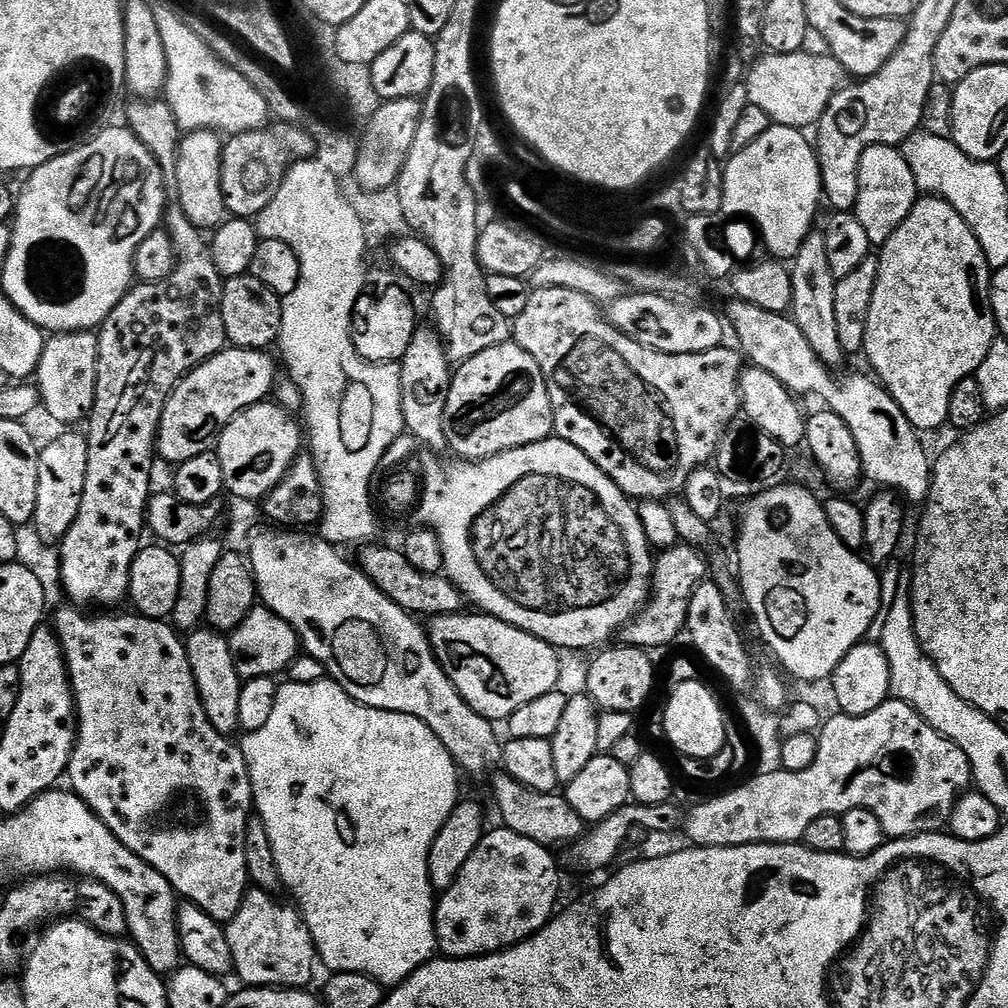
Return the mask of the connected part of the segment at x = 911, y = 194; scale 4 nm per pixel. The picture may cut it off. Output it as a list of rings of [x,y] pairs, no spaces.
[[[890,144],[870,146],[862,154],[858,162],[858,202],[854,215],[862,227],[866,229],[866,238],[870,238],[873,246],[882,246],[906,222],[906,214],[910,214],[916,205],[918,189],[914,182],[914,174],[910,174],[910,166],[906,166],[906,158],[899,147]]]

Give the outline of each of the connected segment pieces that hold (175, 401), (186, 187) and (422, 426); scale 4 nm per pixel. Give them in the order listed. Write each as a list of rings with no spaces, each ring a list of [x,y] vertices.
[[[225,346],[218,354],[214,354],[206,362],[202,362],[195,370],[181,380],[180,385],[170,394],[160,419],[160,431],[156,433],[156,451],[159,459],[169,460],[172,466],[179,466],[203,452],[213,451],[220,438],[220,431],[235,418],[239,412],[255,404],[265,403],[273,395],[278,373],[277,361],[268,357],[267,351],[259,348],[233,348]]]
[[[189,132],[181,139],[176,149],[176,196],[178,206],[201,230],[215,230],[224,223],[226,209],[222,198],[220,178],[224,140],[214,132]]]
[[[417,327],[409,349],[399,362],[400,385],[402,386],[402,414],[404,427],[413,432],[428,450],[444,450],[448,443],[444,437],[444,415],[446,414],[446,398],[452,385],[453,369],[450,367],[448,353],[440,341],[435,327]]]

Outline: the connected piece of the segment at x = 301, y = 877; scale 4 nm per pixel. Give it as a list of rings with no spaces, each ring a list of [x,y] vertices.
[[[325,678],[315,682],[295,684],[284,682],[279,685],[274,710],[267,719],[266,726],[260,730],[247,733],[239,741],[240,752],[246,758],[246,766],[252,783],[252,802],[255,815],[266,830],[266,838],[274,850],[274,862],[278,866],[280,883],[285,889],[292,891],[291,899],[298,909],[304,924],[312,935],[316,947],[316,955],[334,972],[357,972],[374,978],[385,986],[403,984],[404,979],[414,970],[437,955],[436,942],[436,905],[437,897],[431,884],[426,882],[428,855],[434,838],[438,838],[438,830],[446,826],[446,818],[461,803],[460,776],[454,758],[442,746],[442,742],[418,718],[410,718],[410,714],[394,714],[390,710],[378,710],[365,704],[359,704],[335,680]]]

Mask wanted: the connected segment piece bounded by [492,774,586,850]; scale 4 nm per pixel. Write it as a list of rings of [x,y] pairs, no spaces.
[[[499,774],[492,780],[492,796],[496,799],[496,808],[500,811],[503,827],[514,830],[514,834],[522,834],[522,838],[530,838],[543,844],[545,848],[555,849],[555,844],[567,846],[580,839],[586,831],[586,821],[577,814],[574,806],[570,806],[567,795],[556,792],[539,792],[522,786],[514,777]]]

